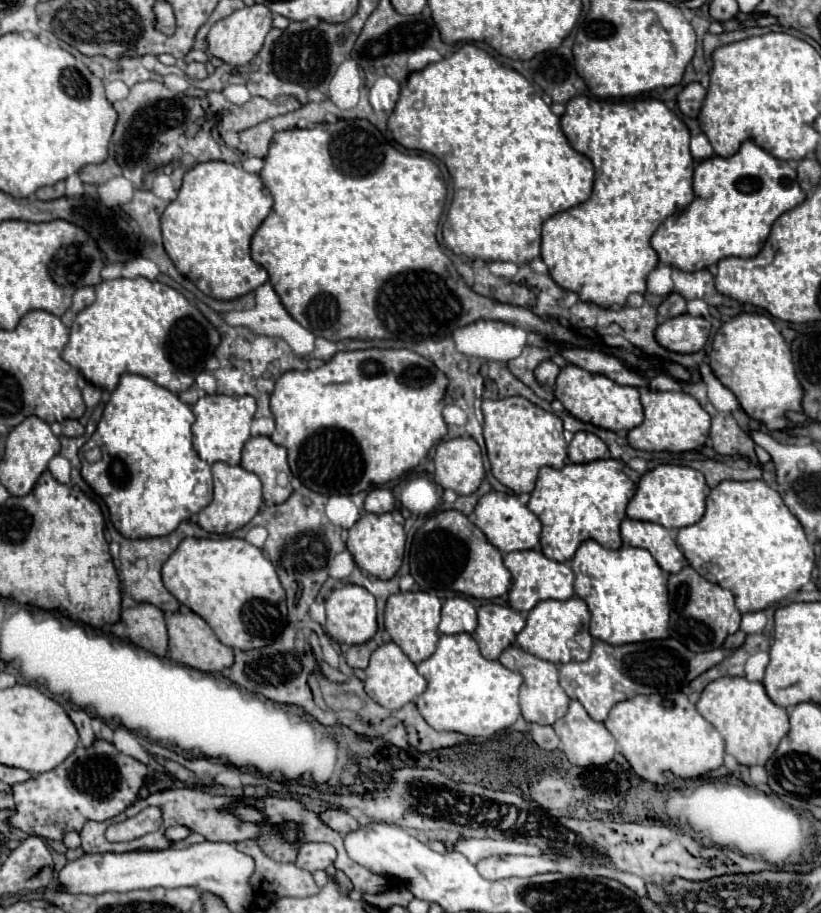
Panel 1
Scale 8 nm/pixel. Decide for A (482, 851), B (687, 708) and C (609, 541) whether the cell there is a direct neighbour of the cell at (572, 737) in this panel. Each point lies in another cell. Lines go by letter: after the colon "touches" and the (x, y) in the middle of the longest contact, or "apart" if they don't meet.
A: apart
B: touches (611, 735)
C: apart

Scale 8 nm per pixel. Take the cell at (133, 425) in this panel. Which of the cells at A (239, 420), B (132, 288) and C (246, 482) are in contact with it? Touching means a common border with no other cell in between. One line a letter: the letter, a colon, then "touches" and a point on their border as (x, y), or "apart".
A: touches (191, 439)
B: touches (145, 377)
C: touches (212, 492)

